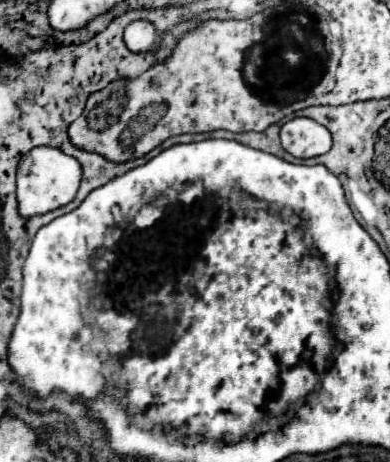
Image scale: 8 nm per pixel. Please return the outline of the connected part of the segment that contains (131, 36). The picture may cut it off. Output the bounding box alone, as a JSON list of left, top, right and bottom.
[124,20,160,52]

